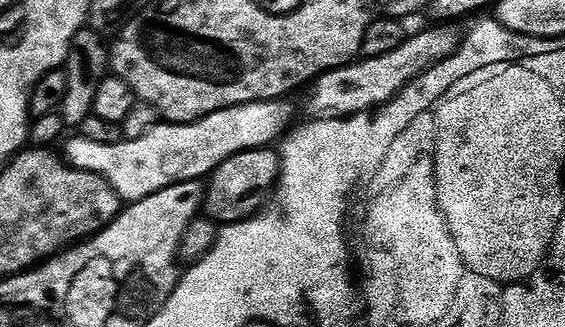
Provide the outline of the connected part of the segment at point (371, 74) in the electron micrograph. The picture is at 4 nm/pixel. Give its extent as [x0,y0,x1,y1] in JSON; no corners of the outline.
[308,25,461,117]

